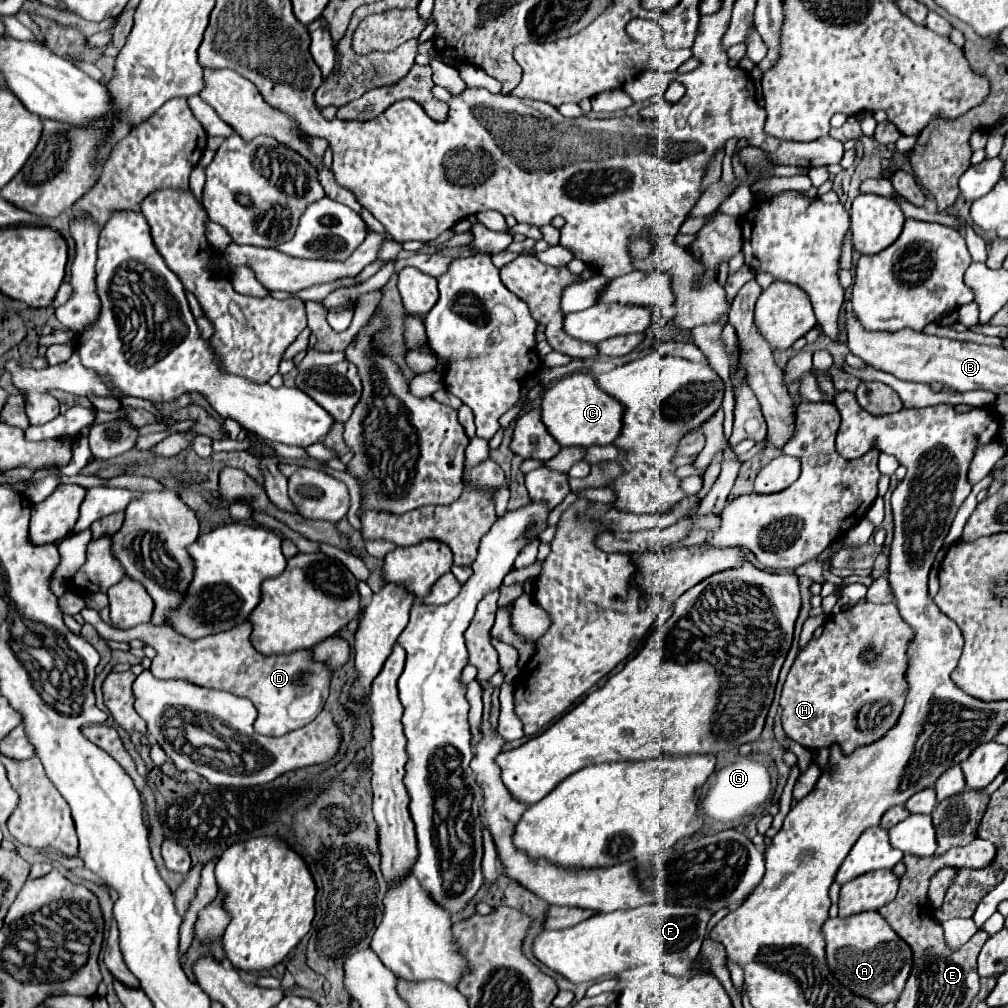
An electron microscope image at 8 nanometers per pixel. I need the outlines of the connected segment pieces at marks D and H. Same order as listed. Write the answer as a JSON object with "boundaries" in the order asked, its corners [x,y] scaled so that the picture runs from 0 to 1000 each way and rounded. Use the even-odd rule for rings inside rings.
{"boundaries":[[[[82,602],[80,610],[86,618],[90,618],[96,624],[96,628],[102,634],[125,638],[138,634],[152,642],[156,646],[156,650],[150,656],[150,668],[158,674],[186,674],[186,676],[197,678],[201,682],[221,684],[231,689],[245,691],[255,703],[255,713],[253,713],[251,721],[259,729],[277,731],[291,723],[305,719],[307,713],[289,713],[287,711],[287,705],[285,705],[287,699],[293,693],[297,693],[313,684],[318,686],[318,691],[326,689],[326,678],[328,678],[330,668],[320,656],[311,654],[309,644],[291,646],[287,650],[263,652],[263,650],[255,648],[253,642],[249,640],[249,636],[247,636],[249,618],[245,618],[245,616],[235,620],[233,624],[201,632],[199,636],[188,636],[188,634],[172,628],[172,624],[168,620],[142,618],[128,626],[118,626],[106,618],[102,618],[94,604]],[[243,670],[245,670],[245,680],[243,680]],[[275,715],[279,715],[279,719],[275,719]]],[[[888,598],[848,600],[824,612],[828,614],[818,618],[816,630],[803,636],[781,670],[775,689],[775,715],[779,729],[803,743],[832,737],[838,747],[844,747],[850,739],[860,739],[862,735],[876,731],[894,709],[898,697],[898,644],[906,626],[892,610]]]]}

